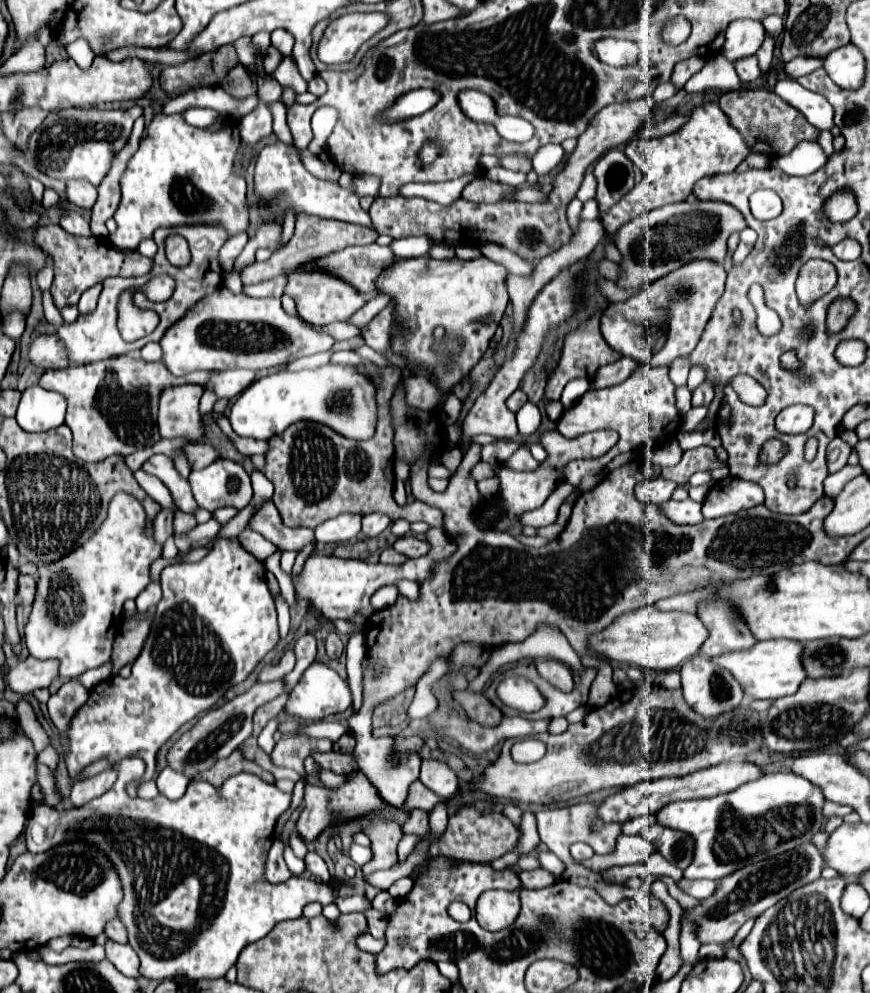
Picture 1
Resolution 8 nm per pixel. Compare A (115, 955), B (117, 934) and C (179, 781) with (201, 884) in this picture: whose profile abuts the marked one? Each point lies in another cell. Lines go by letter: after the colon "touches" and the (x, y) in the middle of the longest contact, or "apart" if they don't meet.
A: touches (138, 957)
B: touches (125, 928)
C: touches (177, 799)

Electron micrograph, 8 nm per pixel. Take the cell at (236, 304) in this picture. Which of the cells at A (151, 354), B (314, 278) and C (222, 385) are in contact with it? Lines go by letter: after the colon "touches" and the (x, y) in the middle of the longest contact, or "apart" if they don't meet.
A: touches (161, 350)
B: touches (307, 321)
C: touches (235, 369)

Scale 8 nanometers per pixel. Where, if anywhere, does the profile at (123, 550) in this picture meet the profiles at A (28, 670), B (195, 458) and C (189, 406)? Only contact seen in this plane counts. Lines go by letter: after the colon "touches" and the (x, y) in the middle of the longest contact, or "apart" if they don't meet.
A: touches (47, 659)
B: apart
C: apart

